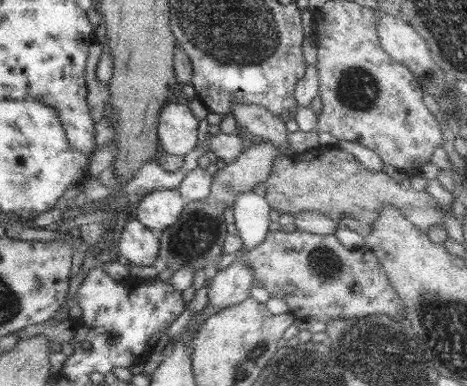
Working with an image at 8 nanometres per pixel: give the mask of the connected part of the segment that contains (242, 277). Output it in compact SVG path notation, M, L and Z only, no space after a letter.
M233 261L223 269L207 273L209 278L207 288L207 306L225 308L239 305L249 297L254 276L251 267L243 261Z

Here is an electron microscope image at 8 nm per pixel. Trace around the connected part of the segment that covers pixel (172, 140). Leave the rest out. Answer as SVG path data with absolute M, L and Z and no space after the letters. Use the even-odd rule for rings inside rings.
M168 103L157 121L157 134L166 152L175 156L187 156L191 150L195 150L197 142L201 142L201 118L195 118L191 108L185 104Z

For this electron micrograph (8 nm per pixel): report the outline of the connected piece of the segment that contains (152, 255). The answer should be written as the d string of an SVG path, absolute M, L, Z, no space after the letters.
M132 216L122 225L122 229L118 253L137 266L153 266L160 257L159 235Z

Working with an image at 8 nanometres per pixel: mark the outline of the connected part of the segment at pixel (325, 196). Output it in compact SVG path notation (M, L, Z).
M318 146L294 156L277 154L264 186L262 197L278 213L294 216L303 211L315 211L337 224L342 224L343 216L350 216L371 225L380 213L382 202L386 202L400 210L403 218L421 233L426 234L435 225L444 225L444 210L425 190L403 189L387 174L363 168L349 152L337 146Z

